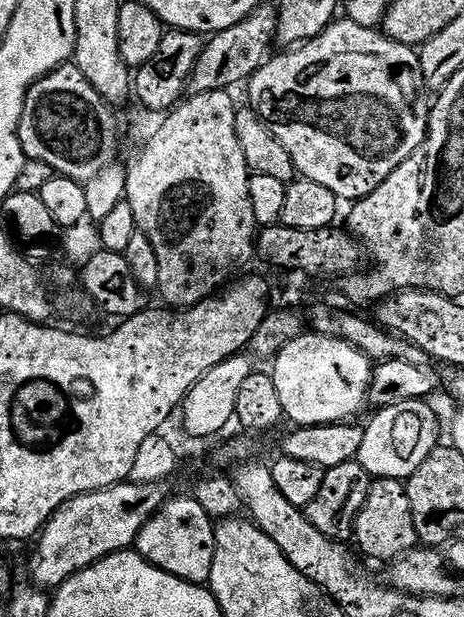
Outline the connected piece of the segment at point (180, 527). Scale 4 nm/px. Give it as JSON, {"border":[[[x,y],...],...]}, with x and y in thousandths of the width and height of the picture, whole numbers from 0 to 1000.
{"border":[[[369,807],[306,854],[293,877],[293,891],[328,917],[403,940],[409,947],[435,950],[457,930],[463,854],[463,844],[444,831],[440,820],[431,820],[427,809]]]}

